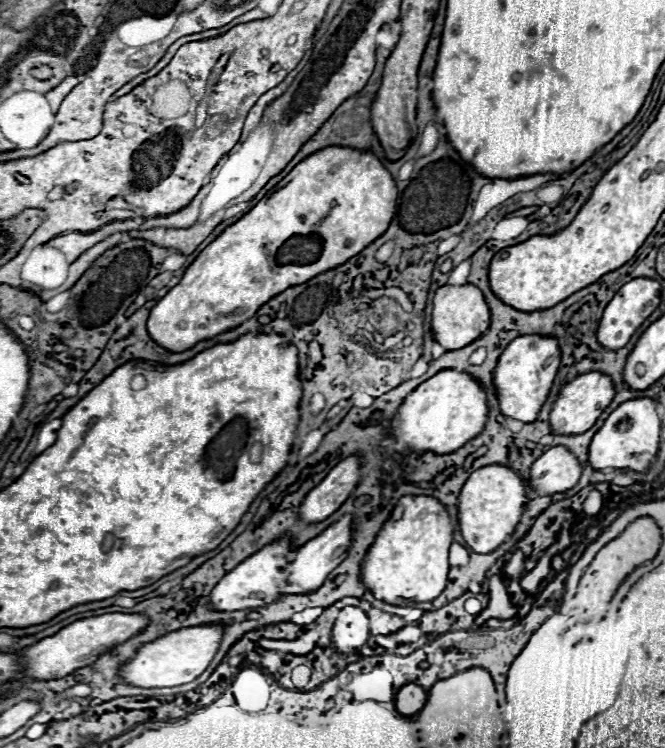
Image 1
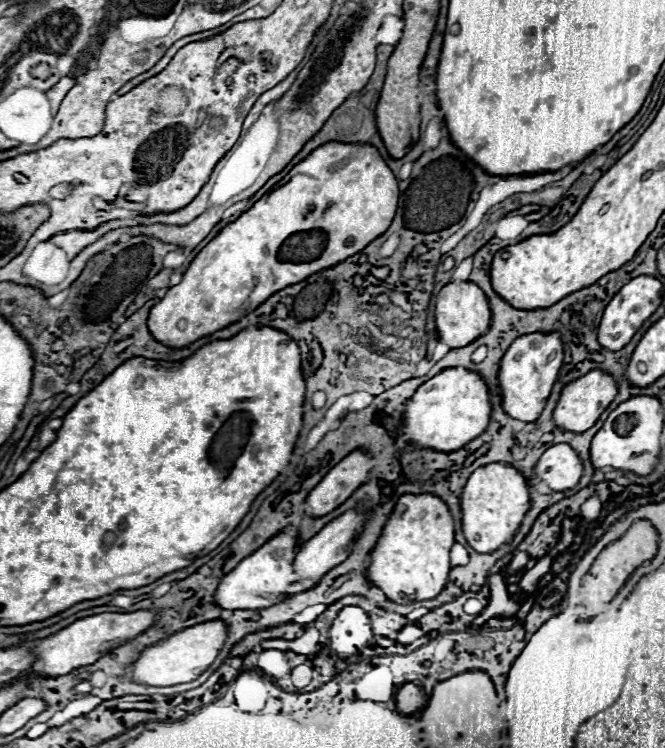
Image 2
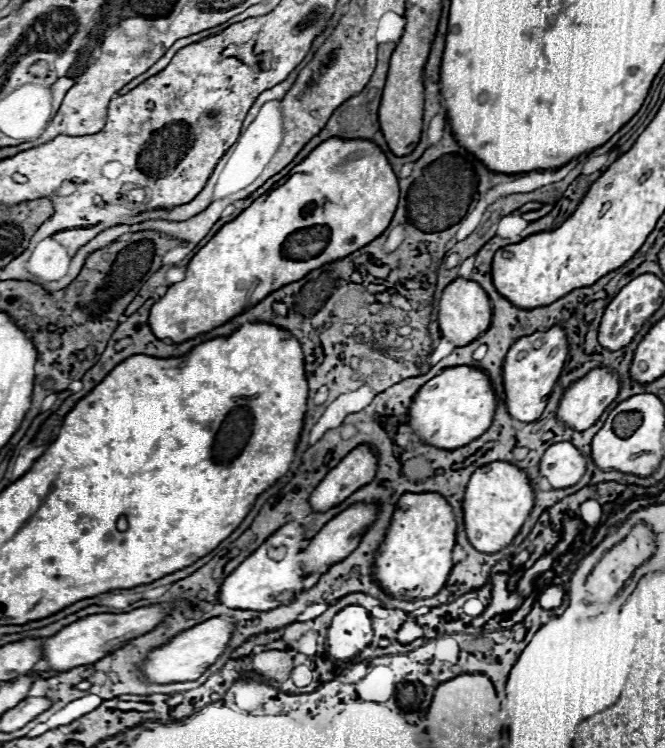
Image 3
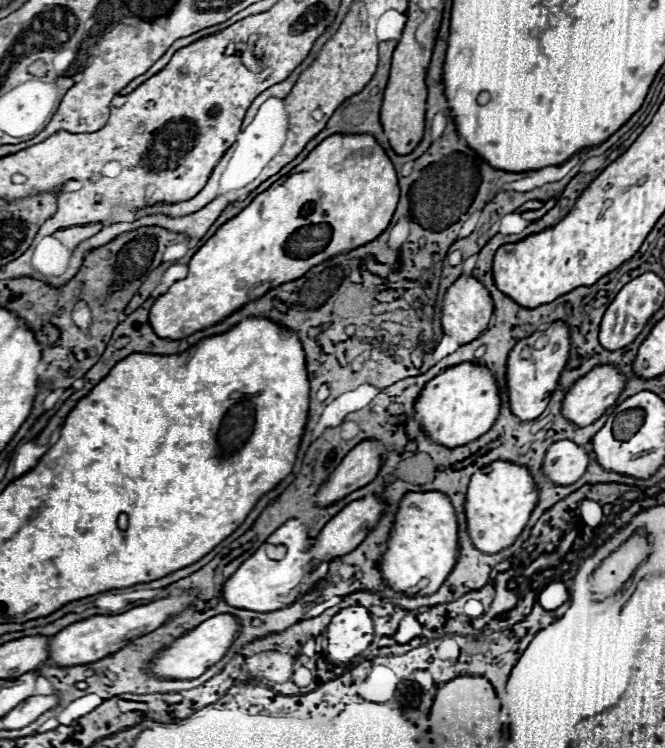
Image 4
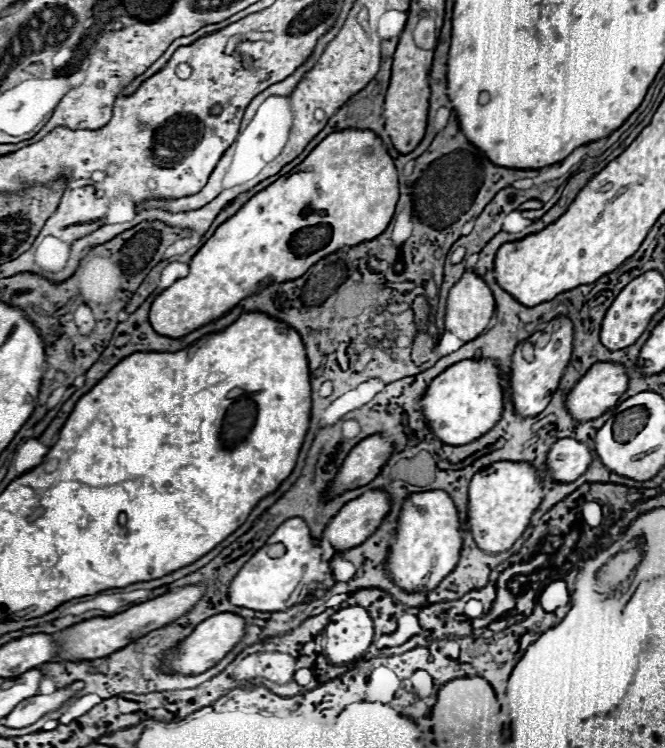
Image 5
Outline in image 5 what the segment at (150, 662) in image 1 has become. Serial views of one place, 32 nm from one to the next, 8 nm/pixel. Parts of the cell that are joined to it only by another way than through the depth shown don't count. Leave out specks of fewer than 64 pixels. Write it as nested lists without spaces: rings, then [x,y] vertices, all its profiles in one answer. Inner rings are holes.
[[[232,612],[214,614],[212,618],[206,618],[200,626],[196,626],[196,630],[188,638],[184,638],[184,642],[180,642],[180,646],[176,646],[176,650],[172,650],[172,654],[168,654],[164,664],[168,670],[180,672],[180,674],[206,672],[216,662],[220,662],[238,642],[242,642],[244,636],[246,636],[244,618],[240,618],[238,614],[232,614]]]

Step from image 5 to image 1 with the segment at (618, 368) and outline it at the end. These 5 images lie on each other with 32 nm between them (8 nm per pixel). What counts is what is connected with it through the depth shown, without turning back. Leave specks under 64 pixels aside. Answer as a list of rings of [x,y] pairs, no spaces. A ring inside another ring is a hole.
[[[596,370],[582,374],[580,378],[574,378],[572,382],[566,382],[562,386],[558,400],[554,402],[554,408],[550,414],[552,430],[556,430],[556,434],[582,434],[584,430],[588,430],[596,424],[600,414],[612,402],[614,394],[616,394],[616,390],[614,390],[612,378],[602,372],[596,372]]]

